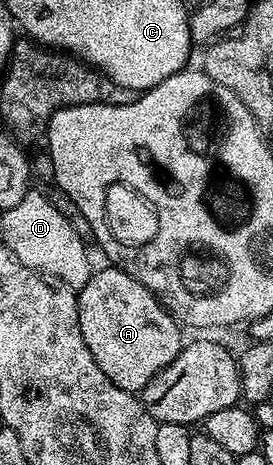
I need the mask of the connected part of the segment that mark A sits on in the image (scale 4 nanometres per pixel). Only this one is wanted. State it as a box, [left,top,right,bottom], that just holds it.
[77,265,185,392]

